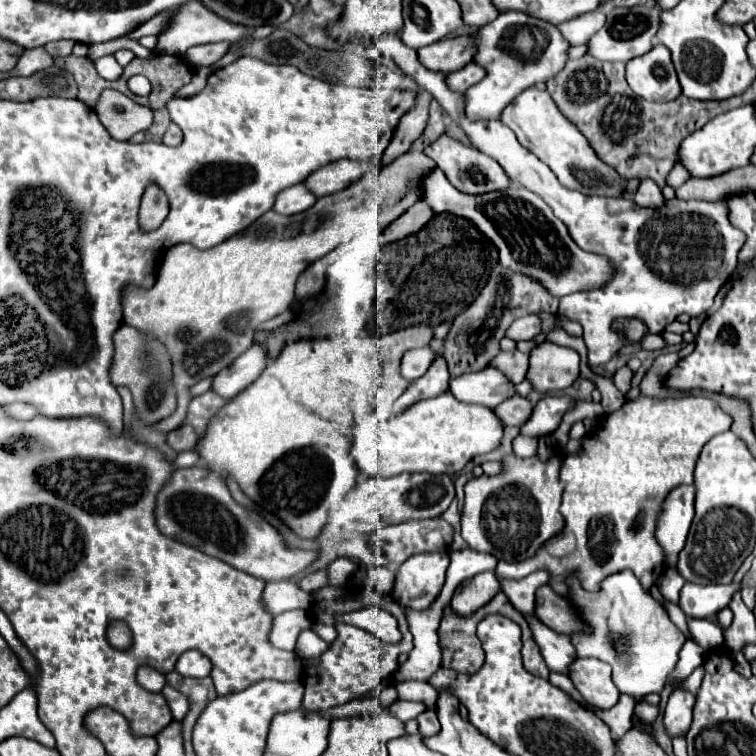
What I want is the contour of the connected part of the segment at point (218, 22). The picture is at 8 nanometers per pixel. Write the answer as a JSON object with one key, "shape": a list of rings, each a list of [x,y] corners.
{"shape":[[[193,1],[191,5],[181,5],[175,9],[175,15],[173,15],[169,27],[159,35],[159,45],[155,51],[171,53],[171,55],[183,55],[193,45],[219,43],[219,41],[237,43],[237,41],[249,37],[251,33],[253,33],[253,29],[239,25],[239,23],[233,23],[233,21],[227,21],[227,19],[219,17],[217,13],[213,13],[211,9],[207,9],[201,1]]]}

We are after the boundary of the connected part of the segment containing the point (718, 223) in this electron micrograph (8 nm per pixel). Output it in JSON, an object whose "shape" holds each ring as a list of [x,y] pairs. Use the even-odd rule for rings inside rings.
{"shape":[[[381,35],[375,43],[383,45],[383,57],[393,59],[405,75],[435,97],[441,109],[463,129],[473,147],[491,155],[507,171],[513,183],[537,193],[567,225],[569,235],[583,251],[603,253],[621,267],[619,277],[615,277],[611,285],[591,293],[573,293],[559,299],[559,315],[577,321],[583,327],[591,367],[607,363],[623,347],[619,337],[611,333],[611,321],[619,317],[639,317],[647,321],[651,333],[663,333],[677,315],[687,313],[691,317],[699,317],[713,307],[713,299],[727,277],[735,271],[739,249],[745,243],[745,233],[727,221],[725,201],[707,203],[671,199],[659,209],[645,209],[635,205],[635,201],[595,197],[567,189],[559,183],[555,173],[529,149],[525,149],[517,141],[515,133],[499,119],[471,121],[465,115],[465,93],[451,91],[443,73],[425,69],[419,63],[417,51],[403,47],[397,35]]]}

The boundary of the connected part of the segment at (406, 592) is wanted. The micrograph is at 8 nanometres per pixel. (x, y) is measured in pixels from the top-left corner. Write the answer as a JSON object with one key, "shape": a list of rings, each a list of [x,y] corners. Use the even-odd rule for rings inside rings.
{"shape":[[[427,553],[407,559],[397,571],[393,597],[413,609],[427,609],[443,589],[447,567],[447,553]]]}

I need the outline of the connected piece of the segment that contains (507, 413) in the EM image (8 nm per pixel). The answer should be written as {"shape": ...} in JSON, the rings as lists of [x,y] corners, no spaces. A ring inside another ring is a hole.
{"shape":[[[515,395],[515,397],[507,399],[503,405],[497,405],[495,413],[499,413],[499,419],[505,425],[519,425],[521,427],[531,417],[533,405],[525,397]]]}

